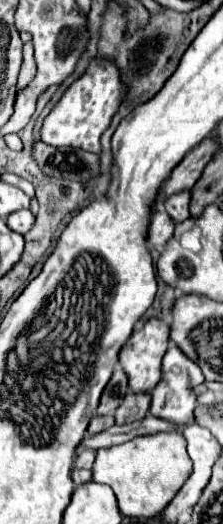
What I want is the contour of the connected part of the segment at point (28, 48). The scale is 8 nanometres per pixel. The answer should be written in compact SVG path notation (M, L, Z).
M27 41L23 45L23 67L21 67L21 73L19 73L19 83L17 83L17 89L23 89L33 77L35 77L35 59L33 59L33 45L31 41Z

